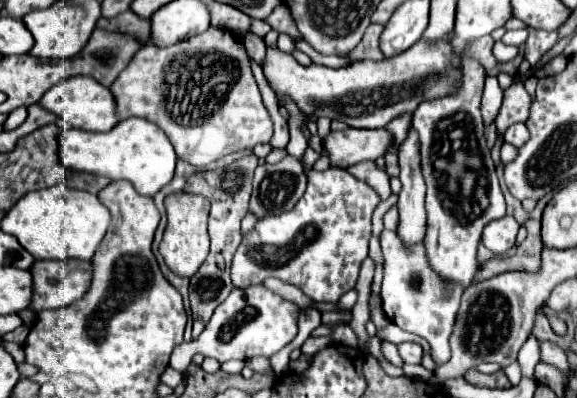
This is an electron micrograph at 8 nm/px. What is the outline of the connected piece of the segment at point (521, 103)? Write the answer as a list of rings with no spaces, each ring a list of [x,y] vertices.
[[[513,82],[505,90],[503,106],[499,110],[499,116],[495,118],[495,126],[497,126],[496,129],[501,135],[502,142],[504,142],[503,134],[511,124],[527,122],[529,110],[531,110],[531,96],[523,88],[523,82]]]

